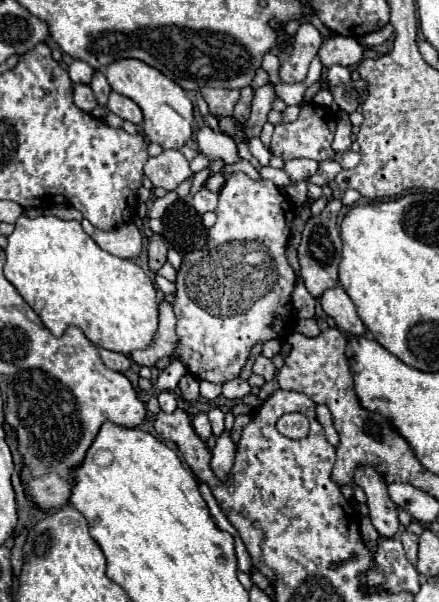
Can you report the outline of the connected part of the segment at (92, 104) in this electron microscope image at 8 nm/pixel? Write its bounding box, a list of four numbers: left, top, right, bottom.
[74,84,98,112]

